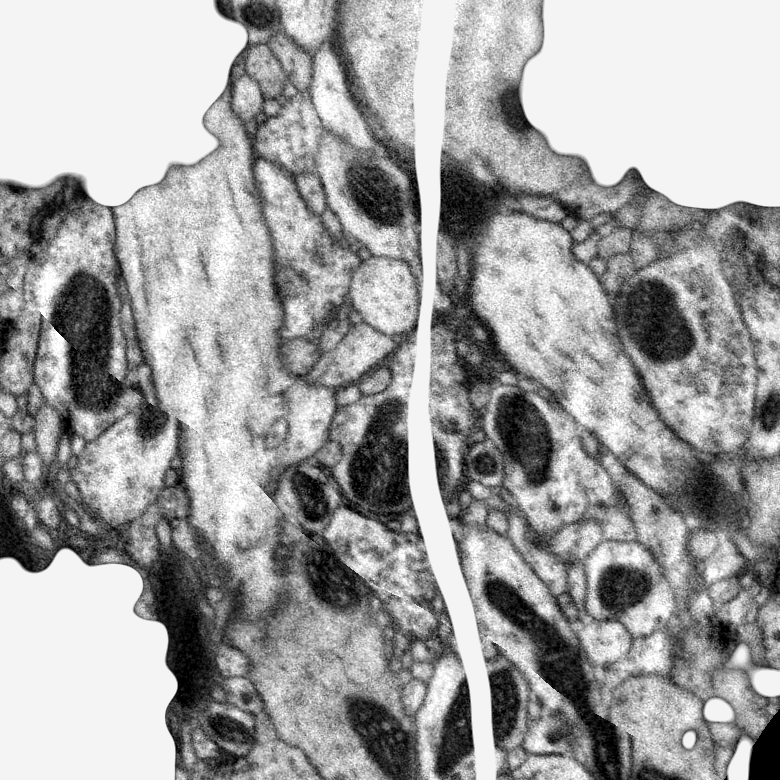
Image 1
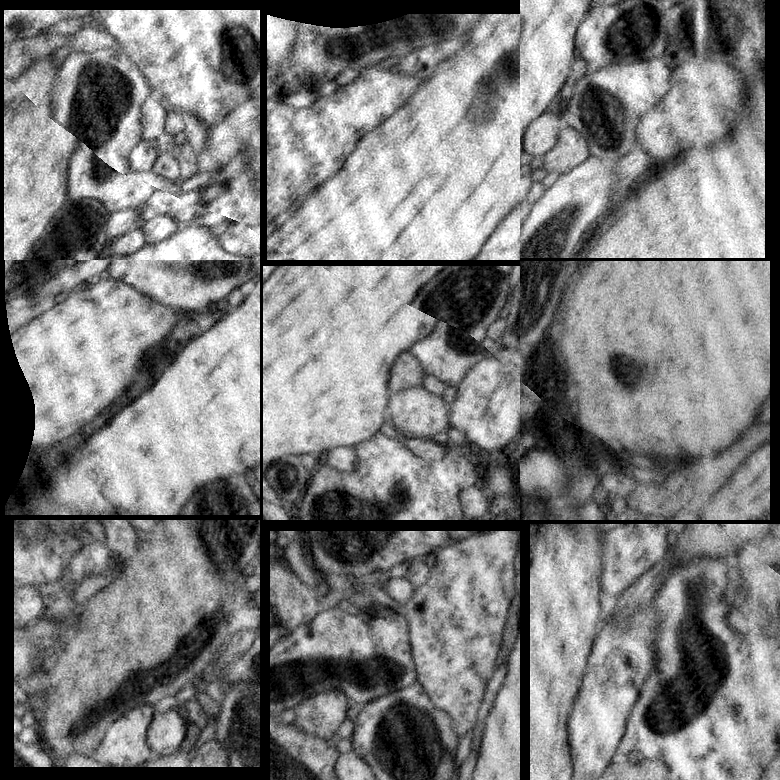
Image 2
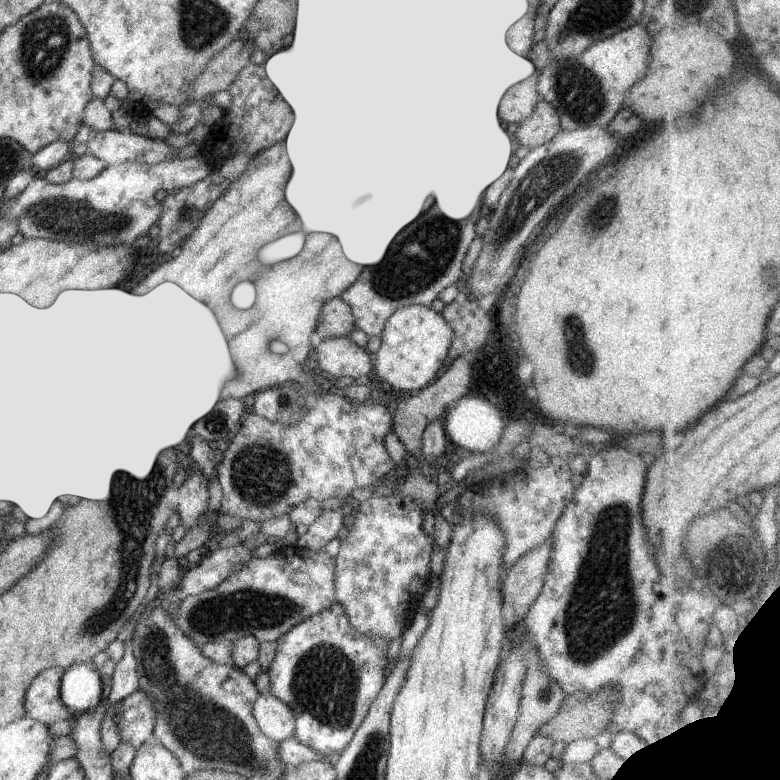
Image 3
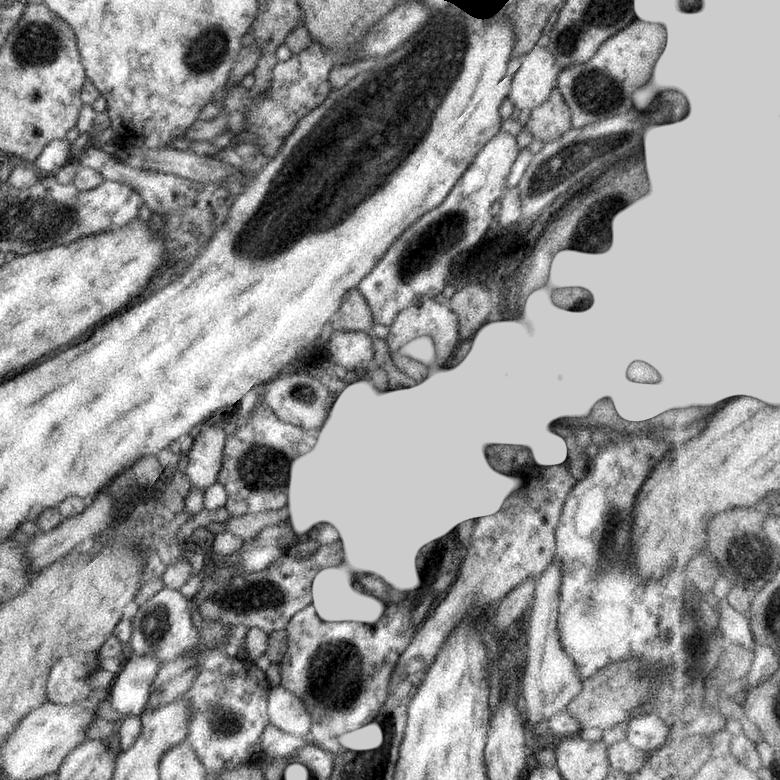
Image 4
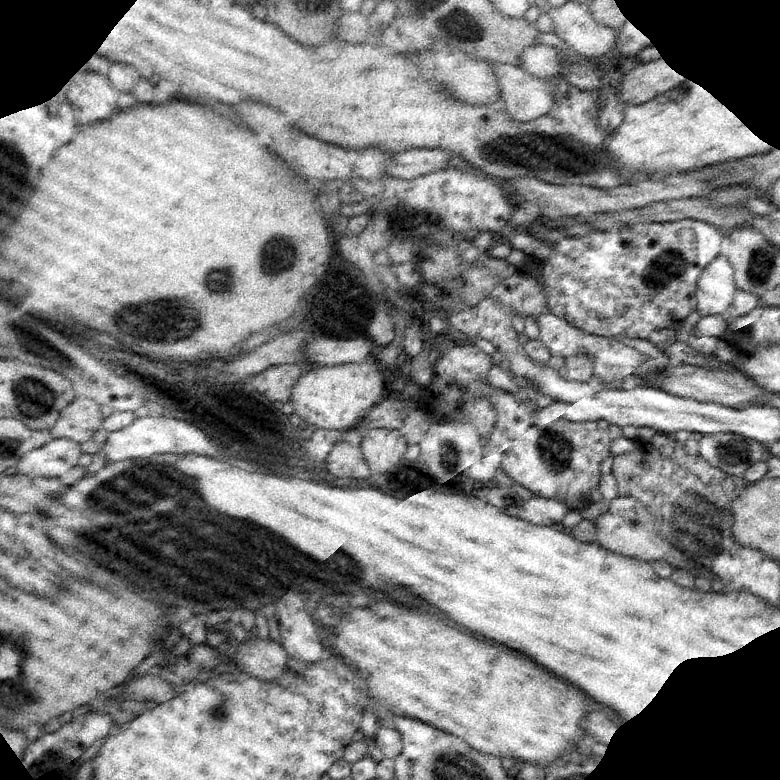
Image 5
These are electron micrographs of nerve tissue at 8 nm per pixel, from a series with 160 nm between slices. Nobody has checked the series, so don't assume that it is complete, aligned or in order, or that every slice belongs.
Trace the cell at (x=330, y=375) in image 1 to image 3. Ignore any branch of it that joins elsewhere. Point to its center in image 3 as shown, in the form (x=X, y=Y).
(x=341, y=358)

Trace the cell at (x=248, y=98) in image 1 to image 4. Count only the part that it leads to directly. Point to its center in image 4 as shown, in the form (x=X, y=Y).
(x=536, y=76)

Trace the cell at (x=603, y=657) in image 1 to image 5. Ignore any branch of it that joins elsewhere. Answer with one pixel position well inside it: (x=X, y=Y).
(x=717, y=286)

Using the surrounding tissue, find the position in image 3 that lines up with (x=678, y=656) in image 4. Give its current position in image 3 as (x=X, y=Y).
(x=670, y=665)

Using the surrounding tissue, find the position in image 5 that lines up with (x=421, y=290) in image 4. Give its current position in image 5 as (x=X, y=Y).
(x=292, y=430)

